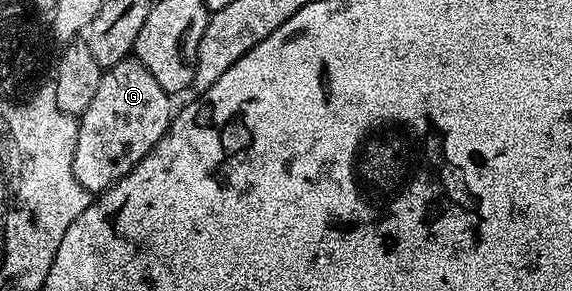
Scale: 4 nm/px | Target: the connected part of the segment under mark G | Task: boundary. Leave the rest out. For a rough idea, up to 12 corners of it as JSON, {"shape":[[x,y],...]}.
{"shape":[[137,60],[103,73],[72,168],[97,196],[166,134],[171,95]]}

